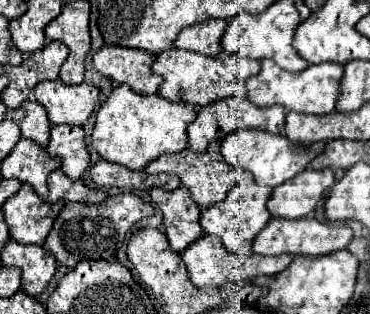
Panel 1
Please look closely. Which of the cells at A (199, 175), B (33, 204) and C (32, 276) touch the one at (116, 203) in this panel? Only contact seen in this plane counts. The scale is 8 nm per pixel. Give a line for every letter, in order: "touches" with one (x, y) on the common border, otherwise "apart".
A: apart
B: touches (51, 228)
C: touches (50, 253)

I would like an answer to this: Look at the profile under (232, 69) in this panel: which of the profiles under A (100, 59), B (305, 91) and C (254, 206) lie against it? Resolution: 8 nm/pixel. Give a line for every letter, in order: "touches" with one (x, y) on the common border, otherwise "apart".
A: touches (156, 74)
B: touches (253, 76)
C: apart

